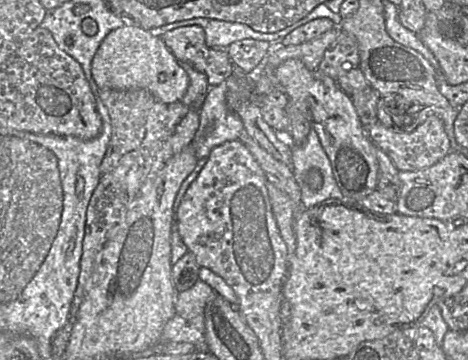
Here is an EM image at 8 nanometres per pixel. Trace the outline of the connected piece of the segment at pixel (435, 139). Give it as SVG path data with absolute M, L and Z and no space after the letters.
M438 115L429 116L411 132L398 132L378 123L367 128L367 134L379 152L387 156L399 171L418 171L429 168L443 159L452 146Z

